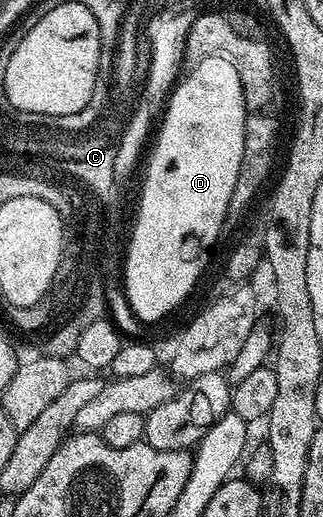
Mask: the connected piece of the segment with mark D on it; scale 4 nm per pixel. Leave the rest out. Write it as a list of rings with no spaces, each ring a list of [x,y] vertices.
[[[211,57],[205,59],[195,67],[197,72],[195,77],[188,74],[191,81],[179,89],[179,97],[173,98],[170,115],[165,115],[165,128],[163,128],[163,141],[159,141],[157,152],[145,161],[145,172],[142,174],[141,192],[139,200],[141,201],[141,216],[139,217],[139,228],[132,230],[131,241],[128,243],[131,249],[131,266],[123,269],[122,283],[126,288],[129,303],[132,305],[132,311],[136,313],[143,323],[157,322],[157,314],[163,313],[166,305],[173,305],[179,309],[179,297],[187,290],[190,280],[195,281],[195,274],[204,276],[205,267],[203,264],[207,261],[207,256],[211,253],[211,248],[215,245],[215,240],[220,240],[223,231],[223,220],[229,207],[229,199],[233,195],[233,183],[237,183],[237,171],[241,171],[241,155],[245,151],[245,123],[249,116],[249,111],[243,102],[243,92],[241,91],[241,79],[237,79],[237,67],[229,63],[229,59],[220,57]]]

